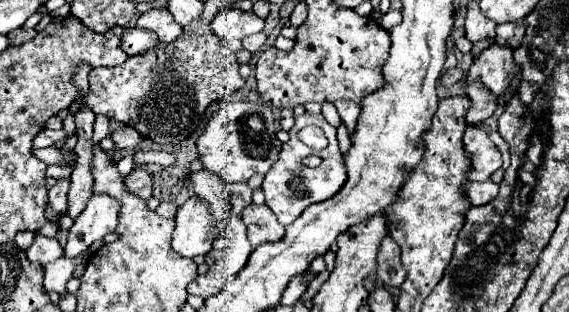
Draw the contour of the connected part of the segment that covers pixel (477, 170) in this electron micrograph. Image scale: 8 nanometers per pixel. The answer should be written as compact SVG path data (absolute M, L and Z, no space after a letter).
M482 126L468 128L462 140L466 150L470 152L470 160L474 166L470 180L490 180L492 172L496 172L502 166L502 154L498 146L490 140L488 132Z

